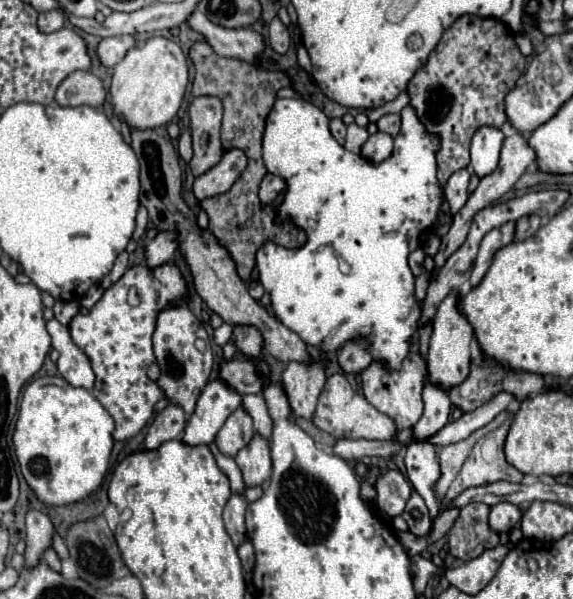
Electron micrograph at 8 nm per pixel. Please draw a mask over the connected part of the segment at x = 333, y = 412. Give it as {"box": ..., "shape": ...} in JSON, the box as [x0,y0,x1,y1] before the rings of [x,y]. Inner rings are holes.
{"box":[313,373,397,439],"shape":[[[339,373],[331,375],[329,383],[323,387],[317,401],[313,423],[337,439],[343,439],[343,437],[345,439],[393,439],[397,435],[397,427],[393,419],[377,411],[363,395],[355,393],[349,381],[345,379],[345,375],[339,375]]]}

